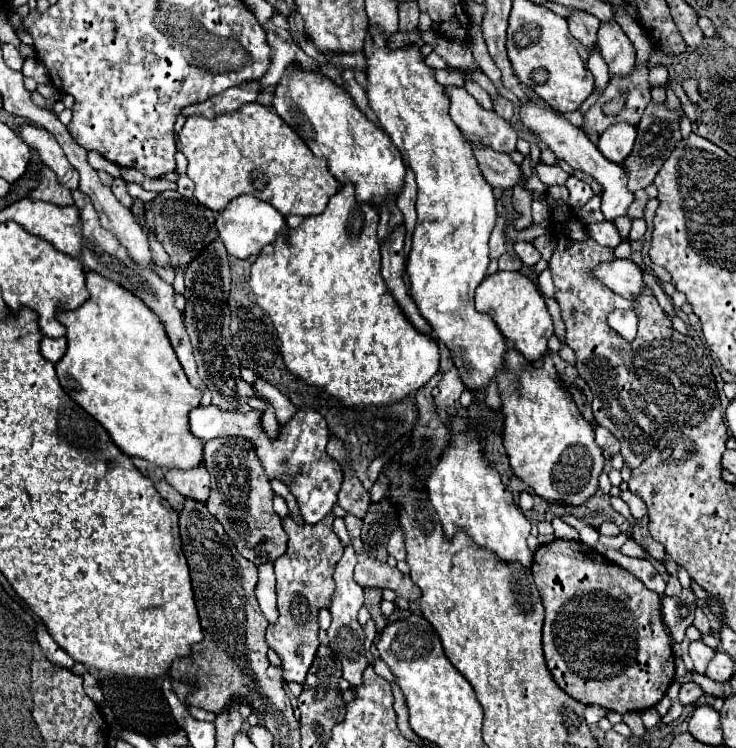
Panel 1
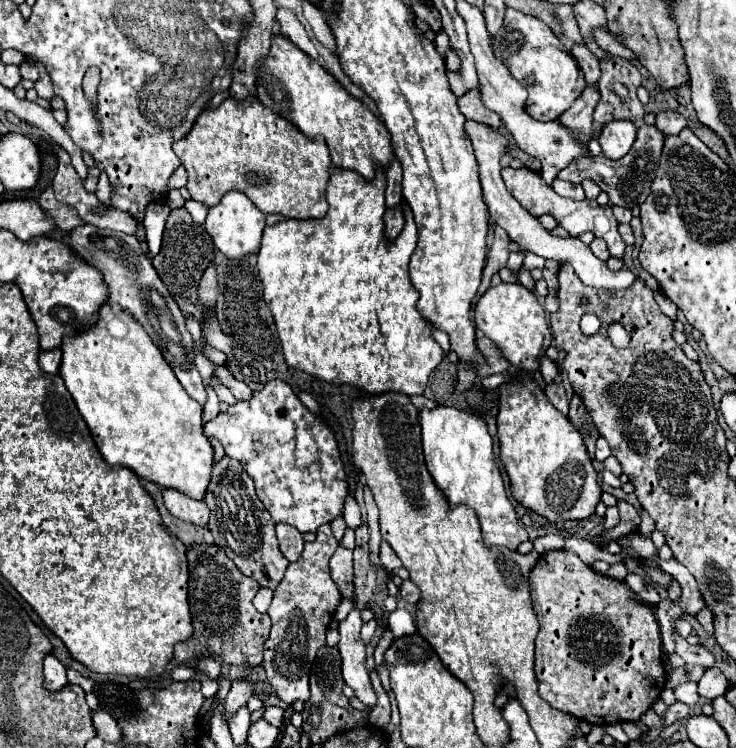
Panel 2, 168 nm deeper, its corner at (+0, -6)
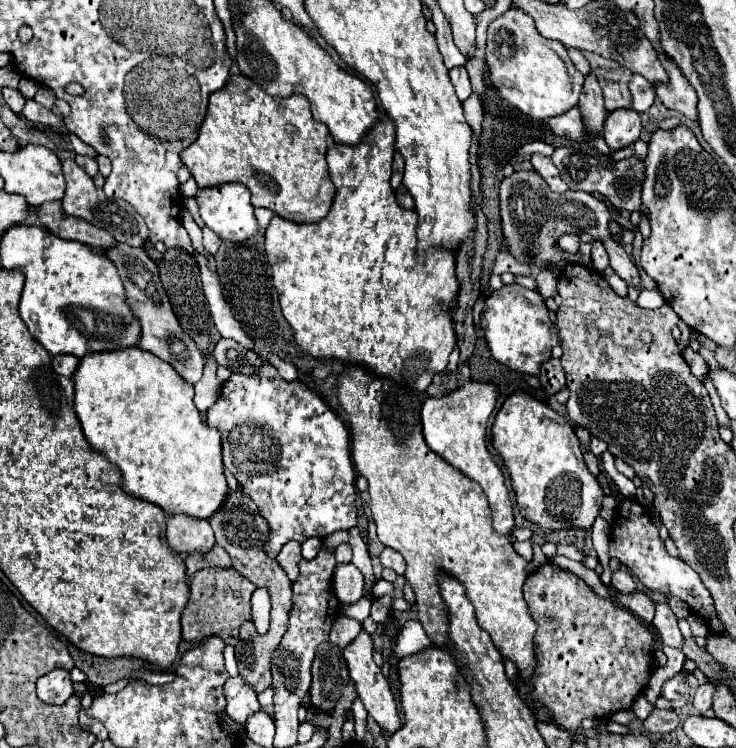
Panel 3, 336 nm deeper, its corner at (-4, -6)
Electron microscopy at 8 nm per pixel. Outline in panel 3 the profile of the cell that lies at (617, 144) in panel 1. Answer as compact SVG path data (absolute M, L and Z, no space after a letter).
M619 108L617 112L609 112L603 128L603 138L611 150L621 150L631 146L641 134L641 118L633 108Z

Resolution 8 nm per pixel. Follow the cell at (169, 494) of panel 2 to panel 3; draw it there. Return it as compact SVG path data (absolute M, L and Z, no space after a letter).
M185 514L167 518L167 544L175 554L187 556L189 552L207 554L215 546L209 520L197 520Z

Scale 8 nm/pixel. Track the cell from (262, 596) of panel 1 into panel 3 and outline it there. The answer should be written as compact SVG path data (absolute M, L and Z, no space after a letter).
M257 588L251 596L251 612L259 634L265 634L269 630L269 610L271 610L269 592L265 588Z

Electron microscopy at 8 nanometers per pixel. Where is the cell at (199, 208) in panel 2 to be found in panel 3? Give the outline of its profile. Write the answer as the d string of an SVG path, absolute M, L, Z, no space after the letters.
M203 226L203 248L209 252L209 254L215 254L219 250L219 244L222 243L222 239L207 226Z

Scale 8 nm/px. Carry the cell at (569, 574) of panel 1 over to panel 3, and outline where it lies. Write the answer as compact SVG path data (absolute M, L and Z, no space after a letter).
M551 562L527 576L523 596L537 622L537 666L529 680L517 682L521 700L529 708L545 706L551 720L567 732L575 732L585 718L631 708L653 672L655 636L649 626L613 600L599 598L579 576Z

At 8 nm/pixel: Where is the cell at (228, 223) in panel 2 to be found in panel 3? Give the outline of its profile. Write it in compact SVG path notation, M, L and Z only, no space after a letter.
M219 184L217 188L199 188L193 198L199 206L199 214L203 222L223 240L241 242L257 234L257 220L253 216L253 206L249 200L251 194L243 184Z

